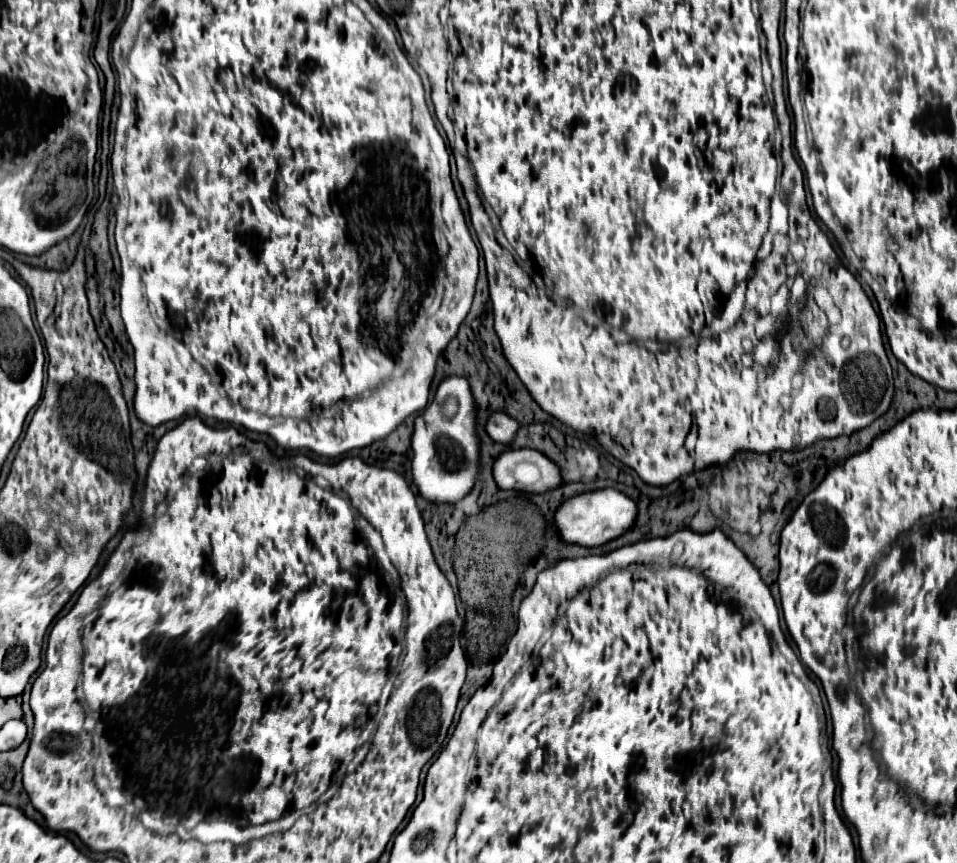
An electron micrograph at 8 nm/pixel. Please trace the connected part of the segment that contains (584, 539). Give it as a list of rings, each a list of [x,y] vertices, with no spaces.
[[[604,488],[596,492],[584,492],[562,502],[554,516],[554,526],[562,542],[578,544],[586,548],[602,546],[618,536],[622,536],[636,520],[636,504],[614,488]]]

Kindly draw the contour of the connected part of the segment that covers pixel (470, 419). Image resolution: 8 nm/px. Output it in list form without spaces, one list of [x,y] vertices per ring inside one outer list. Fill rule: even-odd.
[[[462,376],[446,378],[436,392],[436,398],[414,422],[412,434],[412,474],[420,494],[436,504],[456,504],[462,500],[472,488],[474,478],[478,474],[480,460],[480,440],[476,436],[476,402],[472,398],[468,380]],[[448,396],[458,400],[458,412],[452,418],[442,414],[442,404]]]

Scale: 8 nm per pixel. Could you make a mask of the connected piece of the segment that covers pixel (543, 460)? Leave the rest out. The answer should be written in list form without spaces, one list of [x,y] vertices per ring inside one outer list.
[[[516,448],[502,452],[496,458],[492,470],[500,490],[540,494],[562,484],[560,468],[542,452],[532,448]]]

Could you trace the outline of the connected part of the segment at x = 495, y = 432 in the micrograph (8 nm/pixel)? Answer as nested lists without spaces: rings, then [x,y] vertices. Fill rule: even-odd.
[[[492,412],[488,416],[488,422],[486,422],[486,432],[488,436],[498,442],[498,444],[510,444],[516,436],[516,430],[518,430],[518,422],[514,418],[510,418],[508,414],[504,412]]]

